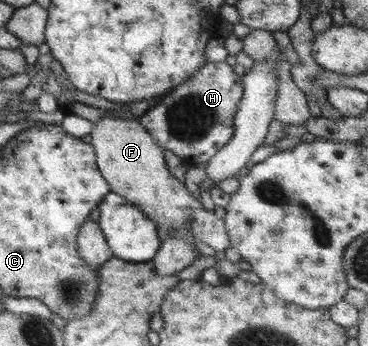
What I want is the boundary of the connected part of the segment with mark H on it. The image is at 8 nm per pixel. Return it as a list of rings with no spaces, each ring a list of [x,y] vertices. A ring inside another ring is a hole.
[[[208,62],[188,81],[170,89],[138,117],[155,142],[194,165],[206,163],[234,133],[234,116],[243,96],[241,77],[227,62]]]

